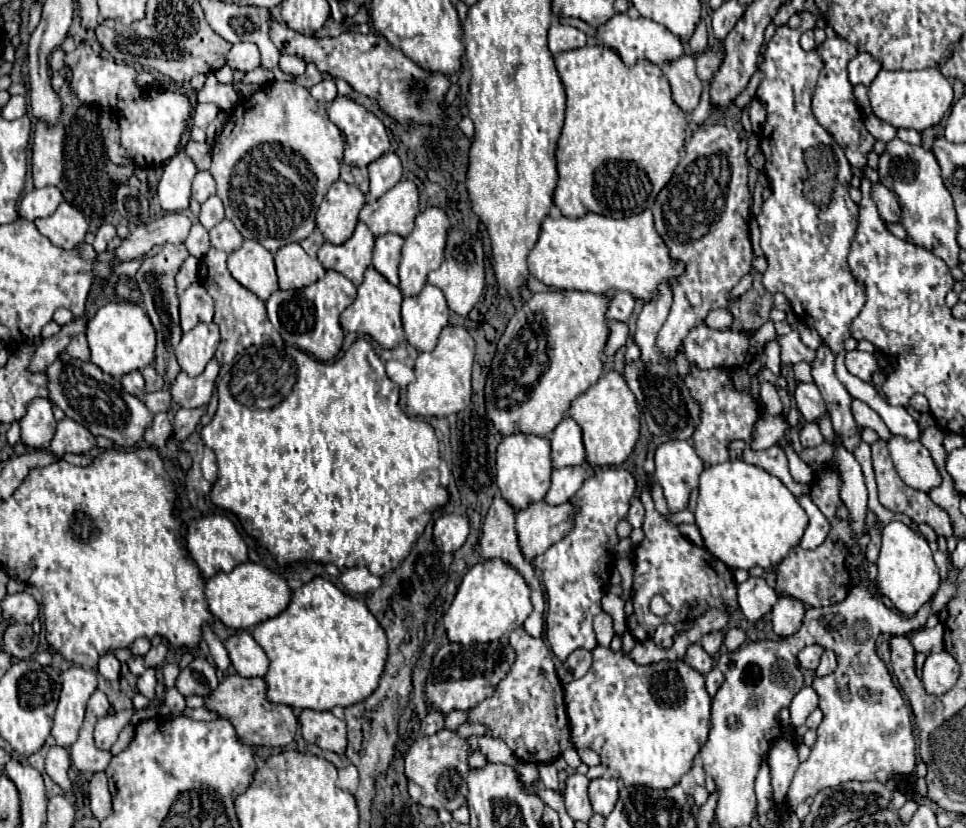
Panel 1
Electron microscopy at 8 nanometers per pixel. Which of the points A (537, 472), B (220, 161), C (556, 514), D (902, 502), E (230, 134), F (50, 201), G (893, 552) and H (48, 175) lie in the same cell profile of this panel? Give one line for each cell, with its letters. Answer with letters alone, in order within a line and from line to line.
A
B E
C
D
F
G
H

